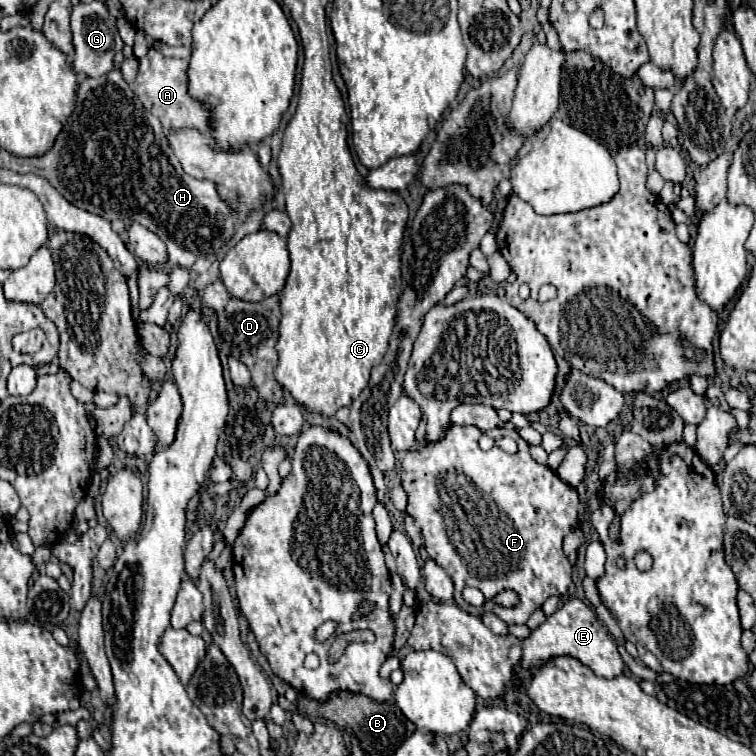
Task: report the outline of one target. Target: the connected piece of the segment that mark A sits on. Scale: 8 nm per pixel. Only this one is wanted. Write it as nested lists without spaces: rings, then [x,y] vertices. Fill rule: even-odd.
[[[150,49],[140,59],[138,75],[136,75],[136,81],[130,85],[130,89],[142,101],[142,105],[160,119],[160,123],[166,131],[170,131],[170,129],[174,129],[174,131],[198,129],[202,133],[212,131],[212,119],[214,119],[212,105],[198,101],[198,99],[190,97],[190,93],[188,93],[188,61],[186,59],[162,57],[160,51]]]

